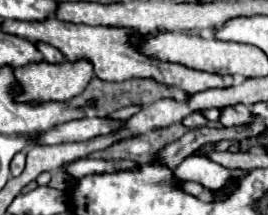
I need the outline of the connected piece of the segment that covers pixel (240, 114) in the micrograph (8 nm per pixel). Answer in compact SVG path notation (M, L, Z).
M227 105L227 107L221 107L221 117L219 117L219 121L221 121L225 127L247 125L247 123L251 121L249 107L245 107L245 105Z

